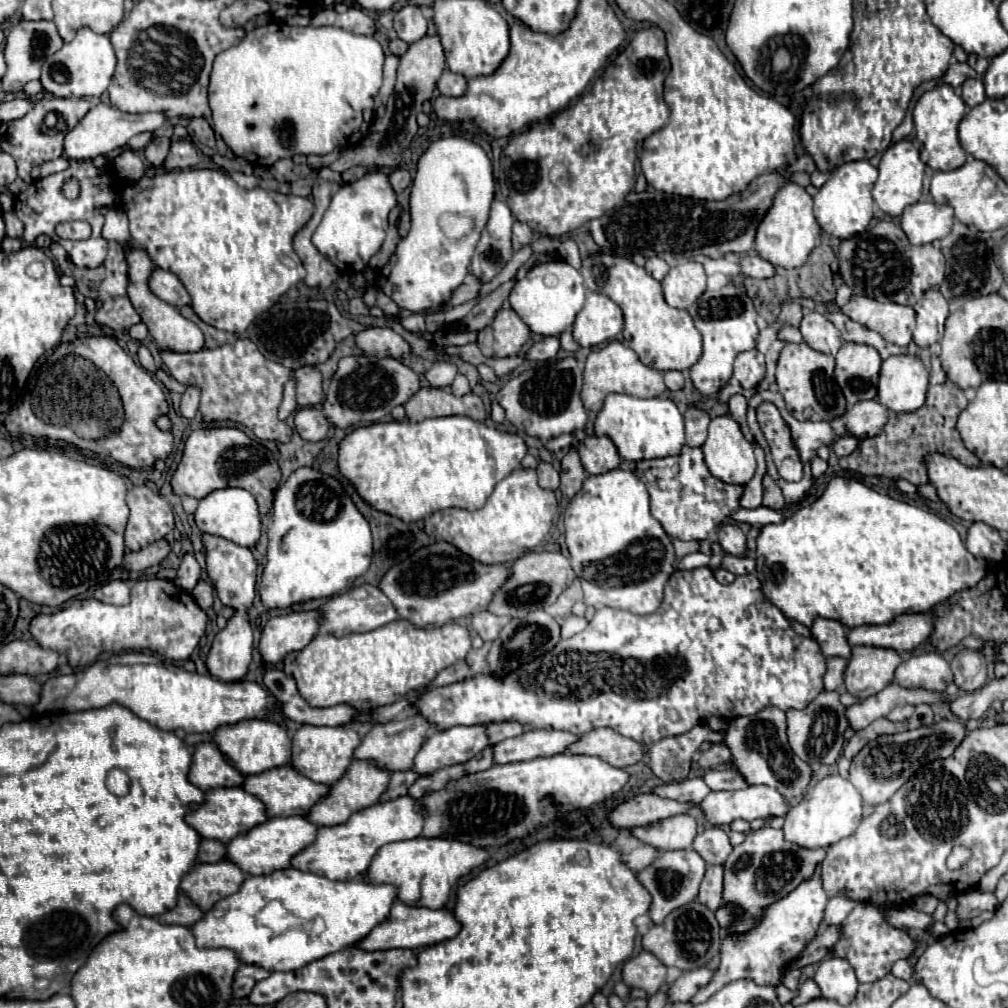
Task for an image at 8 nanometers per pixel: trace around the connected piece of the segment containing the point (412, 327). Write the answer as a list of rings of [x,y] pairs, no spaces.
[[[412,313],[406,319],[400,321],[400,324],[408,331],[418,334],[426,331],[424,315],[420,313]]]

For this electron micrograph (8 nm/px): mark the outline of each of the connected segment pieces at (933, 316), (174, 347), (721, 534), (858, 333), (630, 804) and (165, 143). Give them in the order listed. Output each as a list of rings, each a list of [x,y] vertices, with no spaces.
[[[929,289],[925,291],[923,299],[919,303],[915,303],[915,313],[917,313],[917,327],[916,326],[916,314],[915,314],[915,325],[913,325],[913,341],[919,345],[919,347],[929,347],[933,343],[939,341],[939,329],[943,325],[943,321],[947,319],[949,315],[949,303],[945,301],[945,297],[941,295],[939,289]]]
[[[125,243],[123,251],[125,251],[125,259],[127,259],[127,275],[129,275],[127,293],[129,293],[129,299],[135,307],[135,311],[139,313],[141,321],[147,325],[147,329],[149,329],[151,337],[155,339],[157,347],[159,349],[171,349],[171,351],[177,351],[177,353],[189,353],[189,351],[203,349],[201,329],[195,323],[191,323],[189,319],[185,319],[175,307],[157,299],[157,295],[153,295],[153,291],[149,289],[149,279],[155,271],[153,261],[149,259],[149,253],[141,245],[135,245],[135,243]]]
[[[723,523],[715,533],[717,543],[723,547],[725,553],[731,555],[745,555],[745,533],[735,523]]]
[[[841,311],[829,313],[827,319],[841,331],[843,341],[853,341],[853,343],[871,345],[871,347],[875,347],[875,349],[879,351],[879,355],[881,355],[883,359],[887,359],[887,357],[891,357],[891,355],[897,355],[897,353],[909,353],[905,347],[901,349],[901,347],[897,347],[897,345],[893,345],[893,343],[887,343],[881,335],[877,335],[875,331],[871,331],[871,329],[863,327],[861,323],[849,319],[849,317],[847,317],[845,313],[841,313]]]
[[[657,793],[635,795],[633,799],[621,803],[611,813],[611,823],[619,829],[633,829],[633,827],[657,823],[661,819],[667,819],[679,813],[687,813],[691,807],[699,807],[699,805],[665,799],[665,797],[659,797]]]
[[[157,135],[157,137],[153,137],[153,139],[149,141],[149,145],[145,147],[145,159],[147,159],[151,165],[159,167],[159,165],[165,161],[165,157],[167,157],[169,147],[171,147],[171,139],[169,139],[169,137],[163,137],[163,135]]]

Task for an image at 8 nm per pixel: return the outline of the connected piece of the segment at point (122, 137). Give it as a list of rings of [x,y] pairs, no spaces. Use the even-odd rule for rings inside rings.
[[[99,103],[89,109],[89,113],[77,123],[73,131],[65,137],[65,155],[69,159],[95,159],[107,151],[113,151],[121,145],[125,145],[131,137],[147,131],[157,131],[165,123],[163,113],[143,113],[143,115],[131,115],[123,113],[113,105]]]

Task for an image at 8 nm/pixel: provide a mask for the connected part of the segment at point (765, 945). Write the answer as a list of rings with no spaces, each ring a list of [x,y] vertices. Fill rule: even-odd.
[[[819,869],[815,871],[813,879],[803,881],[795,891],[791,891],[785,899],[773,903],[767,907],[763,921],[759,927],[749,931],[747,935],[737,937],[725,937],[723,949],[721,949],[721,965],[705,987],[697,991],[697,995],[691,999],[693,1005],[705,1003],[707,997],[717,993],[723,985],[737,981],[737,979],[753,979],[759,985],[777,985],[781,979],[781,973],[789,963],[793,963],[799,953],[807,947],[807,943],[815,937],[819,923],[823,919],[823,909],[827,905],[827,895],[821,887],[821,875]]]

